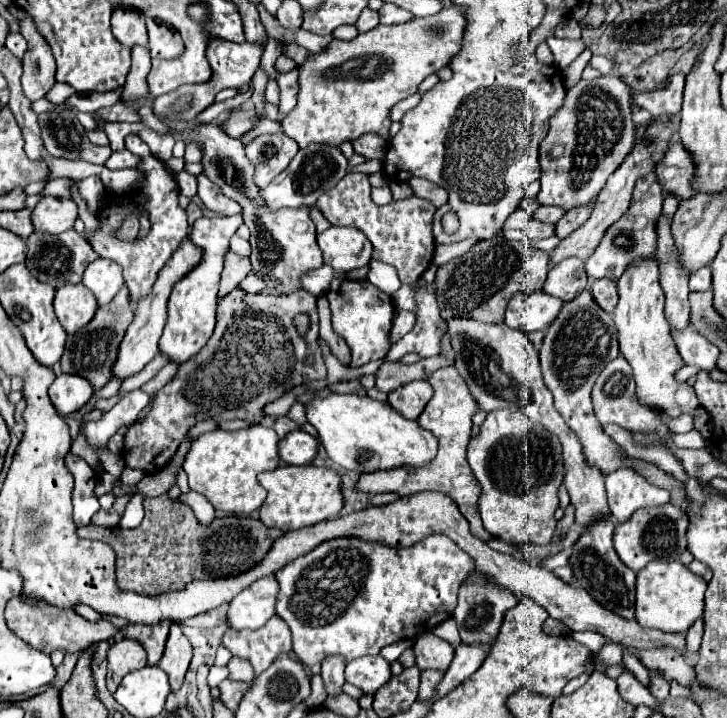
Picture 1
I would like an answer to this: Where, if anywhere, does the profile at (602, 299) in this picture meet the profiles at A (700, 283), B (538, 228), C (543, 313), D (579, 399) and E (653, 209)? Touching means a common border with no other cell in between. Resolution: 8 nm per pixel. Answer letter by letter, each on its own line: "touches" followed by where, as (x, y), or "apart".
A: apart
B: apart
C: apart
D: touches (596, 302)
E: touches (603, 279)

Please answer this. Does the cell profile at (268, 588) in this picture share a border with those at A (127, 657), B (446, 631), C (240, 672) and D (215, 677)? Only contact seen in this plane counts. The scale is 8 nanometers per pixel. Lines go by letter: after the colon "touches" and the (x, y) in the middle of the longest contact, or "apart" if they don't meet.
A: apart
B: apart
C: apart
D: apart

